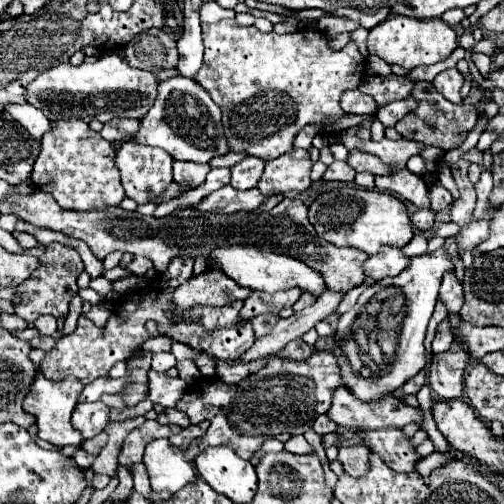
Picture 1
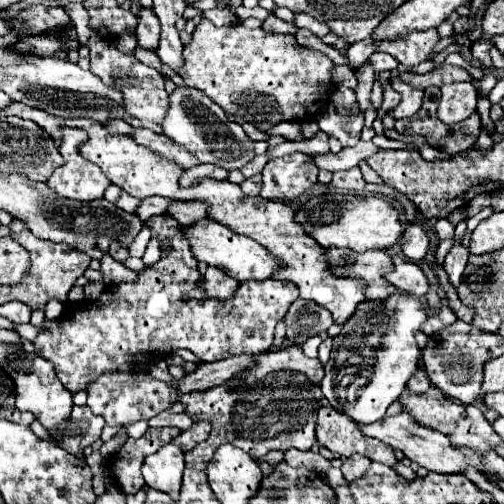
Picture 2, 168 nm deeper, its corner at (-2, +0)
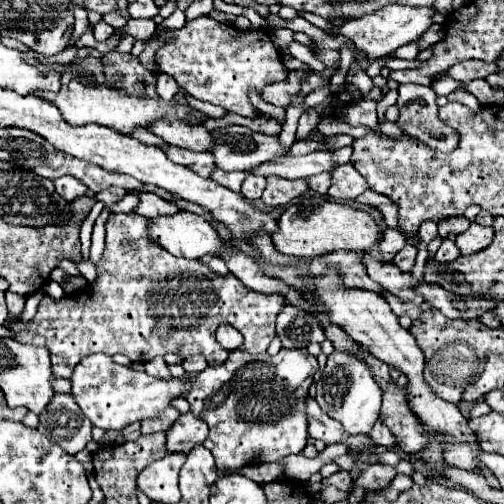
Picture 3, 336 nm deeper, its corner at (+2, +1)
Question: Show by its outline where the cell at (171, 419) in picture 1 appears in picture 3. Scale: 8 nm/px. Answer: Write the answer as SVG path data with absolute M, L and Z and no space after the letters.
M168 406L160 416L150 418L150 420L142 420L142 422L140 422L140 424L142 424L140 432L142 432L142 434L166 432L166 430L168 430L176 420L178 420L178 416L180 416L180 412L178 412L176 408L172 408L172 406Z

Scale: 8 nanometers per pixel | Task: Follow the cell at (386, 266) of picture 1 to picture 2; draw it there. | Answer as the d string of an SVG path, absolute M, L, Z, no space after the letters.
M392 255L392 271L384 275L386 281L390 281L398 289L406 289L410 293L422 293L428 291L428 279L420 267L414 267L406 257Z

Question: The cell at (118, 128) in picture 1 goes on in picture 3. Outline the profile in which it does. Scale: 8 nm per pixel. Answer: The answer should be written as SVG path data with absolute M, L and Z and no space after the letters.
M166 146L164 152L166 152L166 156L170 156L170 160L174 160L180 166L190 168L192 172L198 172L198 176L202 176L202 178L210 178L212 170L216 168L212 152L200 154L200 152L184 150L184 148L178 148L178 146Z

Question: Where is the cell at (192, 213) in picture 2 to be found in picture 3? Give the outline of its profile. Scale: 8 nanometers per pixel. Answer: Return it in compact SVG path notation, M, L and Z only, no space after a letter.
M142 192L138 198L140 198L140 202L134 208L134 214L140 214L144 218L154 218L154 216L164 216L164 214L170 216L176 210L180 210L176 206L170 206L168 200L162 200L162 198L158 198L156 194L150 194L150 192Z

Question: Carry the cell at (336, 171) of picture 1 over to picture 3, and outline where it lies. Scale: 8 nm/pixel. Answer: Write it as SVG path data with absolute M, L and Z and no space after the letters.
M344 164L332 172L332 186L328 190L328 196L340 198L340 200L354 200L366 188L368 188L368 184L358 174L358 170L352 164Z

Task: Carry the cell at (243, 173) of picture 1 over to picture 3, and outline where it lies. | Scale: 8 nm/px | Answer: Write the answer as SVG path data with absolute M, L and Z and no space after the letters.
M248 174L248 180L242 184L242 196L246 200L254 200L254 198L260 198L262 192L266 188L266 180L260 178L260 176L254 176L254 174Z

